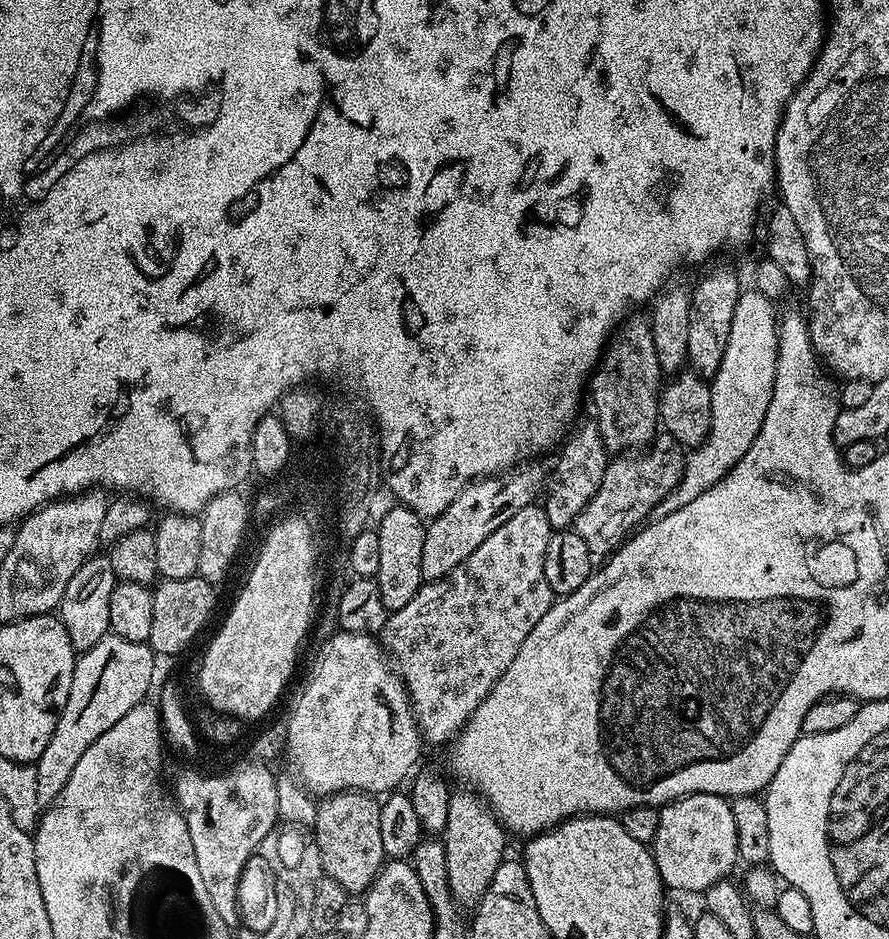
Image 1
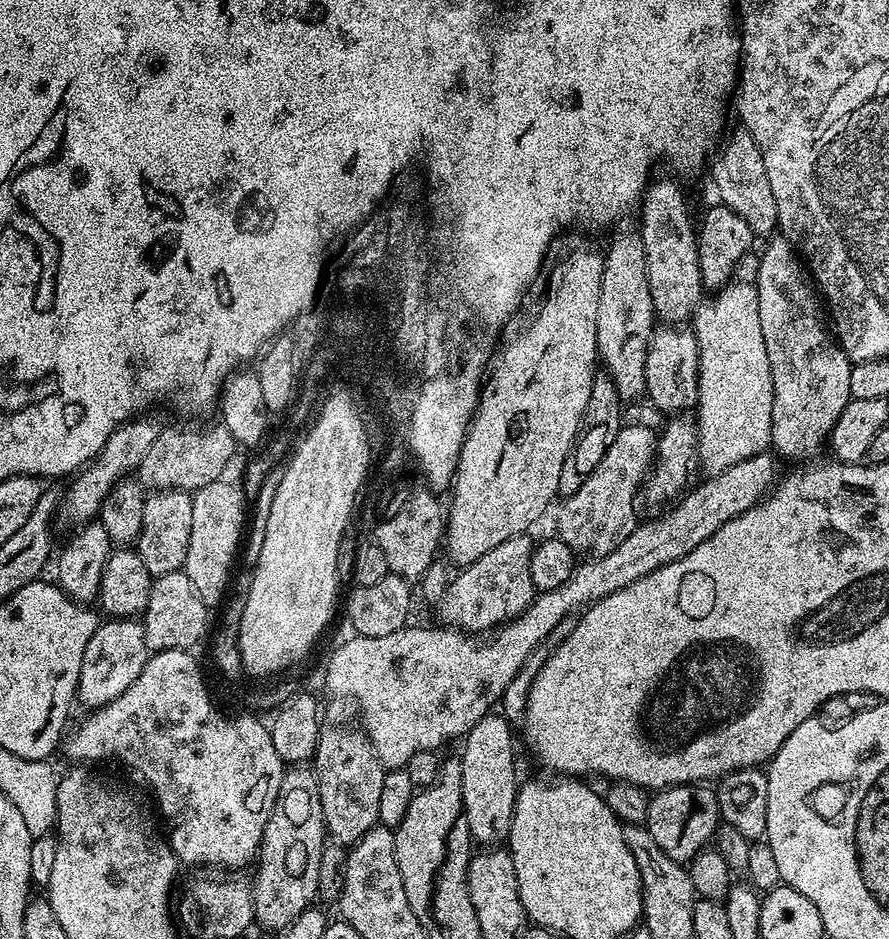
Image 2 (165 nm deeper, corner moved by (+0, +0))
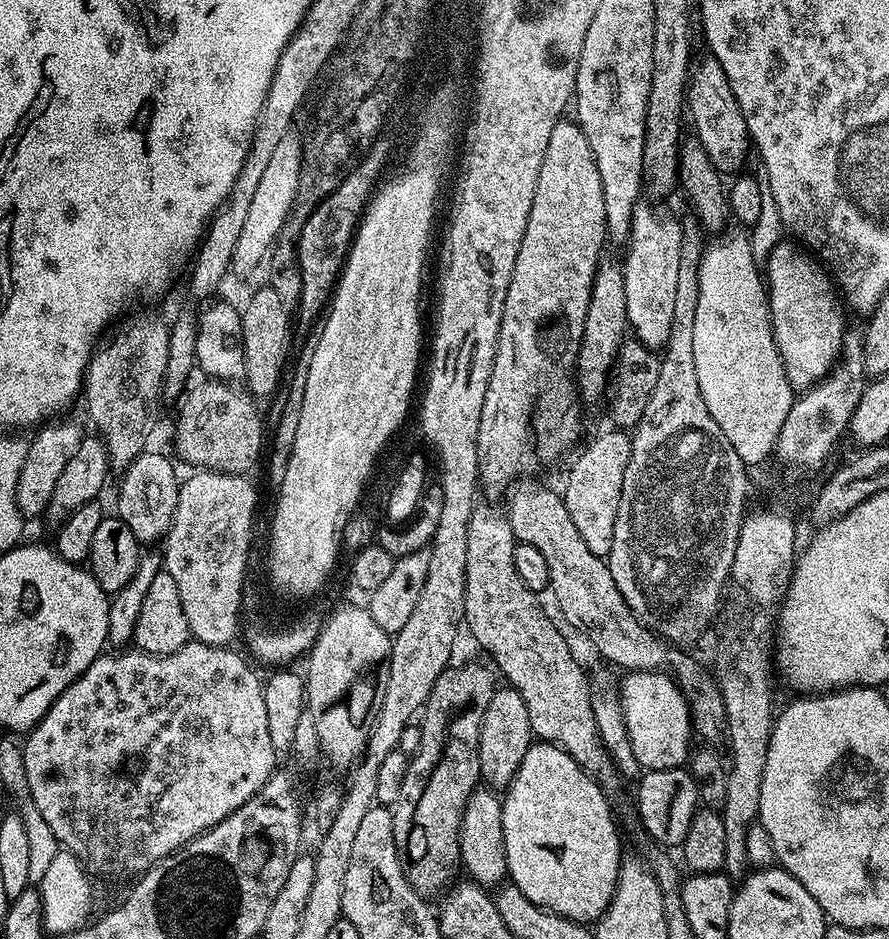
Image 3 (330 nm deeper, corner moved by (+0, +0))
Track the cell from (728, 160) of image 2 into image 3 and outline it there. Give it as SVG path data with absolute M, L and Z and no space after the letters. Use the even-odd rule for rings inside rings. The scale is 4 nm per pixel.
M704 54L697 64L695 61L691 65L686 85L686 112L689 117L692 115L695 135L717 171L721 174L739 173L743 169L740 167L748 160L750 137L738 98L734 98L734 90L730 90L730 82L726 82L726 74L722 74L718 58Z

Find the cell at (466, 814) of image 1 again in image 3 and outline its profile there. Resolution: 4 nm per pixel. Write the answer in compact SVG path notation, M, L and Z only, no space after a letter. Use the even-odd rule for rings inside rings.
M511 686L497 687L490 698L490 706L486 706L486 714L480 727L480 779L493 790L507 789L509 782L518 774L518 766L522 766L522 758L526 758L526 750L534 743L530 718L526 714L526 702L522 702L522 694Z

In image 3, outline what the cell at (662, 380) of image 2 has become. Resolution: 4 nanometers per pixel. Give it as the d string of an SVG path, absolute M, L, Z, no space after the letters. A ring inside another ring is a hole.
M641 202L634 210L622 267L626 286L626 314L635 339L653 350L663 349L674 323L674 297L678 287L678 258L682 254L684 230L681 221Z

